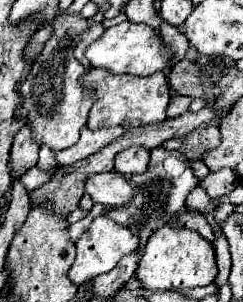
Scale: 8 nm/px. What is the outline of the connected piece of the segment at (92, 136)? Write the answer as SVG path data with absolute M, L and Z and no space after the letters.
M84 126L80 132L80 140L74 146L54 154L56 162L60 166L66 166L66 164L74 164L82 158L88 158L88 156L96 154L98 150L102 150L106 144L120 138L124 132L126 132L126 128L122 128L122 126L112 126L112 128L102 128L102 130L90 130L88 126Z

